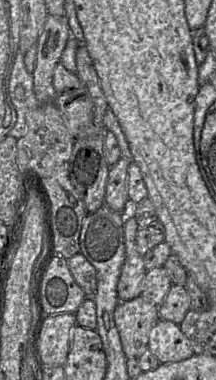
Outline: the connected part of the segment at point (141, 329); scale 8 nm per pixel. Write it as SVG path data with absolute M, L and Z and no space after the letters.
M142 295L116 306L114 319L127 358L139 358L148 349L149 332L160 320L158 308Z

